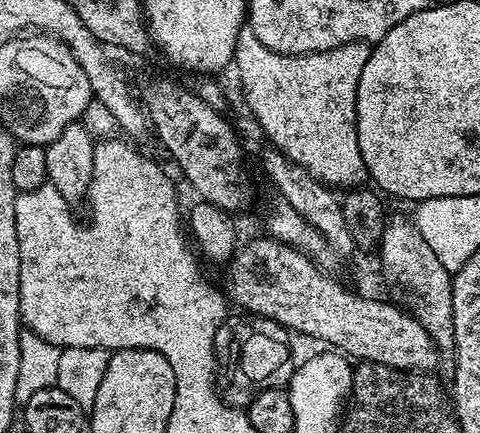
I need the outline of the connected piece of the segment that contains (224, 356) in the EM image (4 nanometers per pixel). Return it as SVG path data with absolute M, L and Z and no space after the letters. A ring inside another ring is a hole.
M230 316L220 324L214 341L214 361L221 397L232 407L245 408L256 394L285 387L294 374L296 362L290 359L291 335L286 327L267 318L241 317Z

